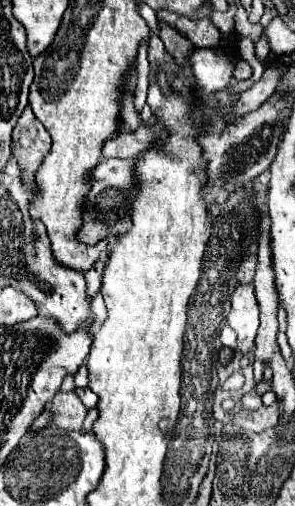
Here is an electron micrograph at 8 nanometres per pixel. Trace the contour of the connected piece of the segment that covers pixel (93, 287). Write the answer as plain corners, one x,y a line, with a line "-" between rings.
104,250
96,262
96,266
92,266
92,270
86,272
86,294
88,300
92,300
102,286
102,274
104,274
104,262
108,260
108,250

